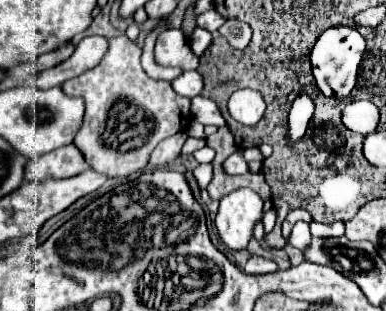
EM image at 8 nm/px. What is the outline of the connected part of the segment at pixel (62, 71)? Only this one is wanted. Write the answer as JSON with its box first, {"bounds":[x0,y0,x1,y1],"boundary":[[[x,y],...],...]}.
{"bounds":[29,35,109,89],"boundary":[[[103,35],[85,37],[67,61],[59,63],[53,69],[47,69],[47,71],[39,73],[35,79],[29,79],[29,83],[37,85],[41,89],[51,89],[51,87],[63,85],[67,79],[73,79],[73,77],[93,69],[95,65],[99,65],[99,61],[107,53],[107,49],[109,49],[109,39],[107,37],[103,37]]]}

